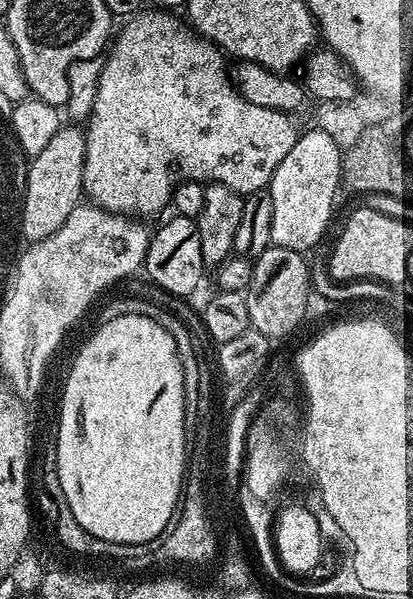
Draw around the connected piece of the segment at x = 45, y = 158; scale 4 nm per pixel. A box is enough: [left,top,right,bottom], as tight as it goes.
[21,125,85,241]

